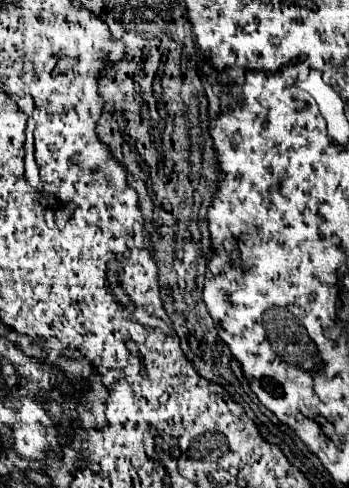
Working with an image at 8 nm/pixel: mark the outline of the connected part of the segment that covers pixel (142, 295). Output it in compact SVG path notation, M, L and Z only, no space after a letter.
M140 249L132 253L132 257L124 265L124 273L120 275L120 285L146 311L152 311L158 317L168 319L160 299L158 265L148 249Z

